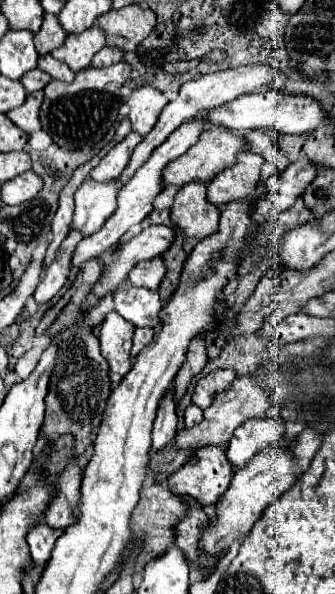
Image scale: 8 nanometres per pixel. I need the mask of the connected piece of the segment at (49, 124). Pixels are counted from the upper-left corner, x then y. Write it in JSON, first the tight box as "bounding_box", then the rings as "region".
{"bounding_box":[39,62,131,152],"region":[[[117,62],[115,66],[95,68],[89,66],[75,74],[73,82],[57,82],[51,80],[45,86],[43,106],[39,110],[41,128],[53,138],[55,144],[67,146],[67,150],[83,150],[89,152],[95,144],[99,144],[105,134],[117,122],[117,110],[121,104],[119,90],[123,82],[129,78],[131,68],[127,62]]]}

